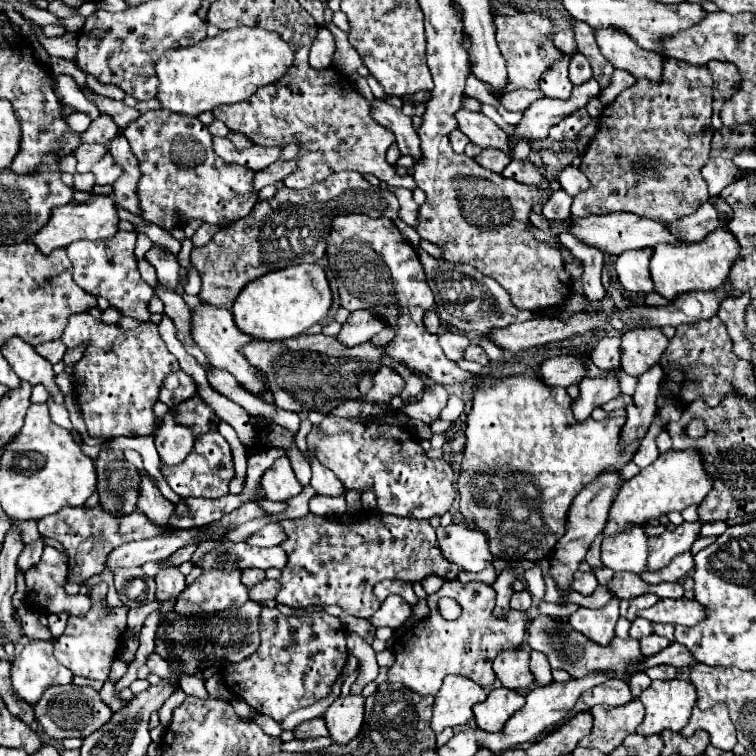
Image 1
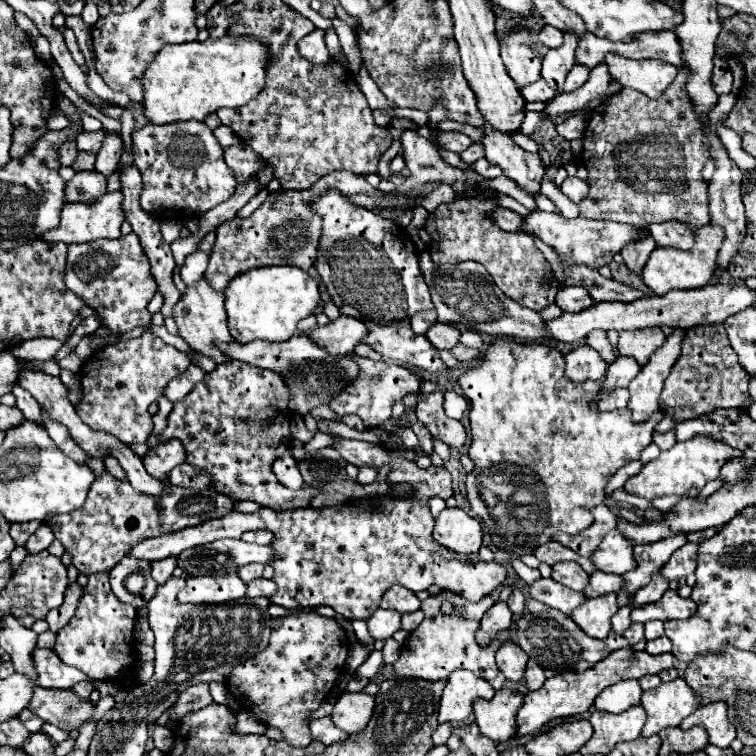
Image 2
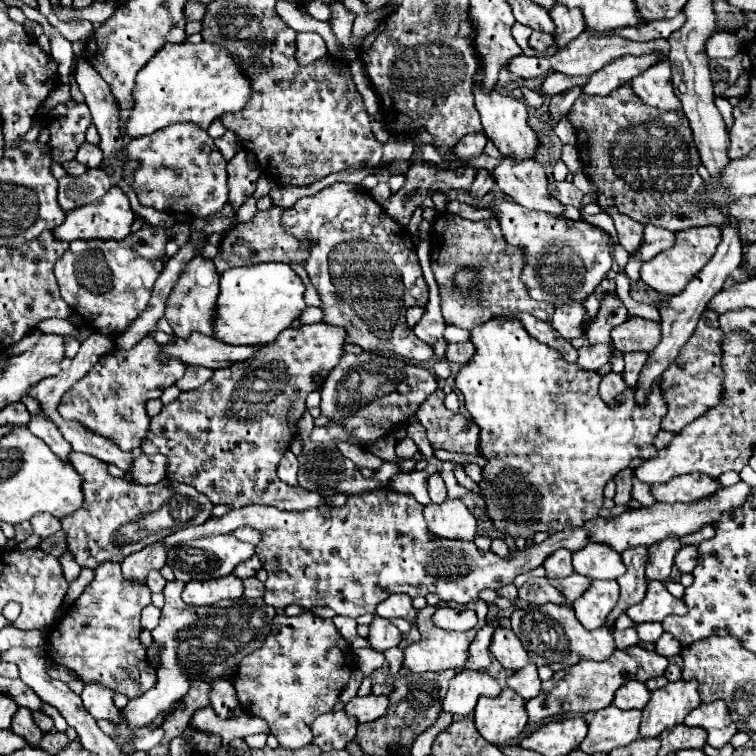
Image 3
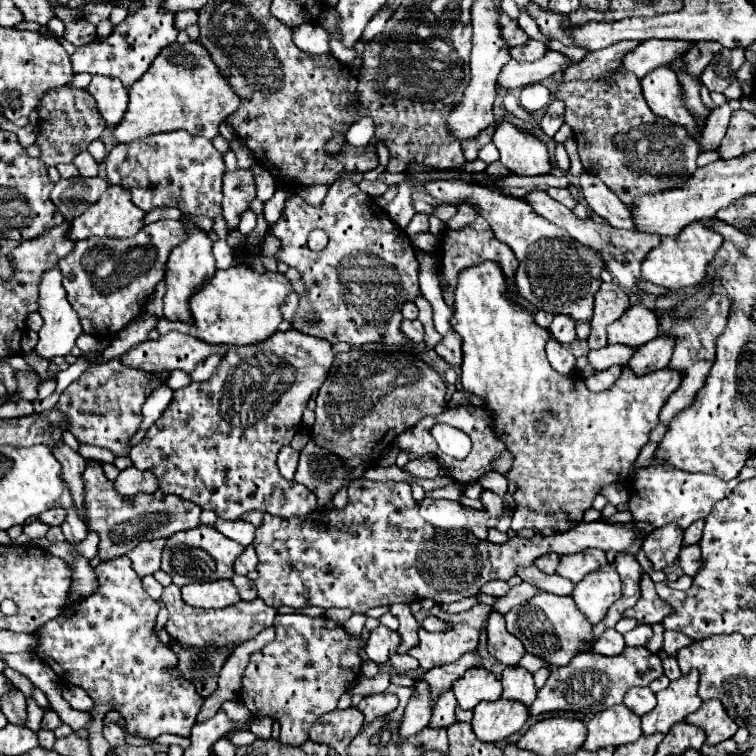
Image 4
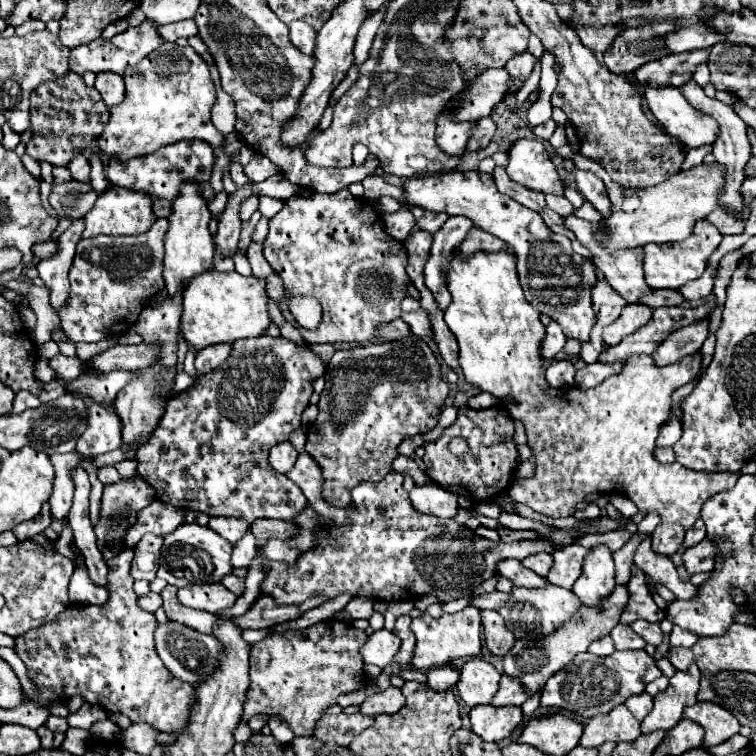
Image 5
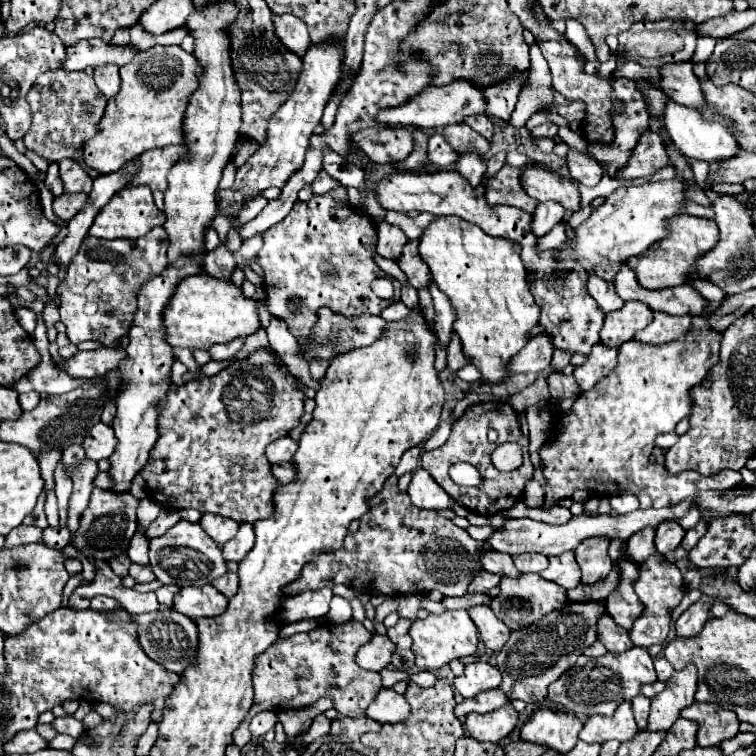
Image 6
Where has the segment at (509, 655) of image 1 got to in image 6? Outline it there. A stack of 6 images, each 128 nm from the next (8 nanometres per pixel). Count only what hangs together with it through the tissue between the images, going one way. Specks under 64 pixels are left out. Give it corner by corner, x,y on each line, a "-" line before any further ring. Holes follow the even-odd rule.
472,606
468,608
468,614
480,632
480,640
490,650
500,650
506,644
510,630
496,618
490,606

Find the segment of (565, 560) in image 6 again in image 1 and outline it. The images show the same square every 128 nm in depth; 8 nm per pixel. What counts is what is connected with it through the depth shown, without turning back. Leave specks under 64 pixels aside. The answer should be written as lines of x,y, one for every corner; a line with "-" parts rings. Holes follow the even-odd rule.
642,528
616,532
602,540
602,564
610,570
628,570
640,574
648,558
648,536

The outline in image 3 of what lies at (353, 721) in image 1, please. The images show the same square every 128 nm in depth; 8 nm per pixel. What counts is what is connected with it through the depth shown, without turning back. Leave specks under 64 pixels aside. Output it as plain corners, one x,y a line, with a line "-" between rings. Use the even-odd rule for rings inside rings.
370,694
370,696
364,696
364,698
360,698
360,696
352,698
346,704
344,710
348,712
348,716
358,718
358,723
366,724
374,722
380,716
384,716
386,710
388,710
388,704
390,704
388,696
374,696
374,694

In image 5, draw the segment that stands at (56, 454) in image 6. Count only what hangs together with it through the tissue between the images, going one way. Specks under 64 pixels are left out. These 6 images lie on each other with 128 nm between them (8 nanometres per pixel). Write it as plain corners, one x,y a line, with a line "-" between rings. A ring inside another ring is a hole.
46,502
40,511
40,520
30,520
30,522
24,522
24,524
18,524
12,532
14,536
22,542
22,540
28,540
28,538
34,538
38,534
42,534
52,522
52,517
50,513
49,502

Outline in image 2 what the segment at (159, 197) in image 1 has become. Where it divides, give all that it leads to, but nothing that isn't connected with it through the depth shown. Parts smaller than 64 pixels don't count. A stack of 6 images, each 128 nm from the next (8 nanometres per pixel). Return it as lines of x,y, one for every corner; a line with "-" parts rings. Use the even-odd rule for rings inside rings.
188,120
184,124
164,124
164,128
146,124
132,134
132,142
134,164
142,174
140,206
156,218
203,214
228,200
236,190
236,180
224,164
224,150
204,122

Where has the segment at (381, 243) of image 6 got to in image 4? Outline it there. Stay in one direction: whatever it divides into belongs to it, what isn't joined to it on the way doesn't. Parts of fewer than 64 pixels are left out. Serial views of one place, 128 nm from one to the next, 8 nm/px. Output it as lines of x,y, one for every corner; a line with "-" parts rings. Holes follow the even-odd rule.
408,176
402,184
400,190
396,194
396,198
386,206
388,218
402,230
406,230
406,226
410,224
412,216
414,216
414,208
412,208
412,188
414,188
414,178

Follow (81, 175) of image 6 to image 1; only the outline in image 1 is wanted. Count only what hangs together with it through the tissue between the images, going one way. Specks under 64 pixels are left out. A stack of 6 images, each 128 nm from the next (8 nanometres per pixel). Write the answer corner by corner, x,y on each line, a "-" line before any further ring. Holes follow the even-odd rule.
98,116
96,122
90,124
90,128
80,136
82,142
88,142
88,144
108,144
112,142
112,138
118,134
118,128
116,124
112,124
112,118
110,116

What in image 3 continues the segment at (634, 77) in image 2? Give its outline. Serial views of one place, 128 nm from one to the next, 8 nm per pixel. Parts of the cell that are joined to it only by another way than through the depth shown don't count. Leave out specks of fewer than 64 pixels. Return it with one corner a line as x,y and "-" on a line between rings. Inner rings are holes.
668,60
654,64
640,76
632,78
628,84
634,88
640,100
648,106
654,106
660,110
674,110
674,112
682,110
680,100
676,98
672,88
672,74
668,68

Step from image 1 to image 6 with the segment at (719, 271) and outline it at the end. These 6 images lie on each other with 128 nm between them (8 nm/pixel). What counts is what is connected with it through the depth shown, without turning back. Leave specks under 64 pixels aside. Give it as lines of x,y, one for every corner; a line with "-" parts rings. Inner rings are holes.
676,214
668,222
668,236
650,246
644,254
628,258
626,264
634,270
638,282
648,290
662,290
668,286
684,284
684,276
692,270
696,258
702,252
708,252
718,242
718,228
714,220
690,216
690,214

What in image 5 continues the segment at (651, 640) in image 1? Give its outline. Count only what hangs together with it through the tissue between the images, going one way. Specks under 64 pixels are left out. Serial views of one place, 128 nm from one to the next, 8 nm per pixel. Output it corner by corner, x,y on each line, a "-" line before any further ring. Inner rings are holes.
674,626
672,628
672,634
670,634
670,646
694,646
698,640
696,634
688,632
688,630
682,630
680,626

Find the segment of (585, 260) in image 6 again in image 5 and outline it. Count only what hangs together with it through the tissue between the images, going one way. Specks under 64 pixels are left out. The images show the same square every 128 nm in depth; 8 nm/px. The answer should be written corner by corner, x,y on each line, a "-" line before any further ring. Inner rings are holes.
569,144
555,151
562,158
571,160
575,168
596,174
606,184
612,212
608,218
602,220
606,232
596,234
596,240
606,248
606,252
614,252
620,248
642,248
646,244
680,242
690,236
696,220
706,218
712,210
718,208
718,194
724,186
724,168
720,168
720,164
700,164
696,168
678,172
676,176
656,186
624,188
612,182
611,176
600,164
581,154
574,154

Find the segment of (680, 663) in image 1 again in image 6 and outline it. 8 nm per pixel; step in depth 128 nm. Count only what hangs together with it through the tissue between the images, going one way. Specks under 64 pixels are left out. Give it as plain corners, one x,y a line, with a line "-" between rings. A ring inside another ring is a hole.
634,646
624,654
608,652
600,658
578,656
578,662
566,674
562,674
554,684
550,684
548,698
562,704
566,712
580,718
592,716
592,714
612,716
618,704
638,696
640,686
648,682
656,682
656,670
654,670
652,658
646,648

